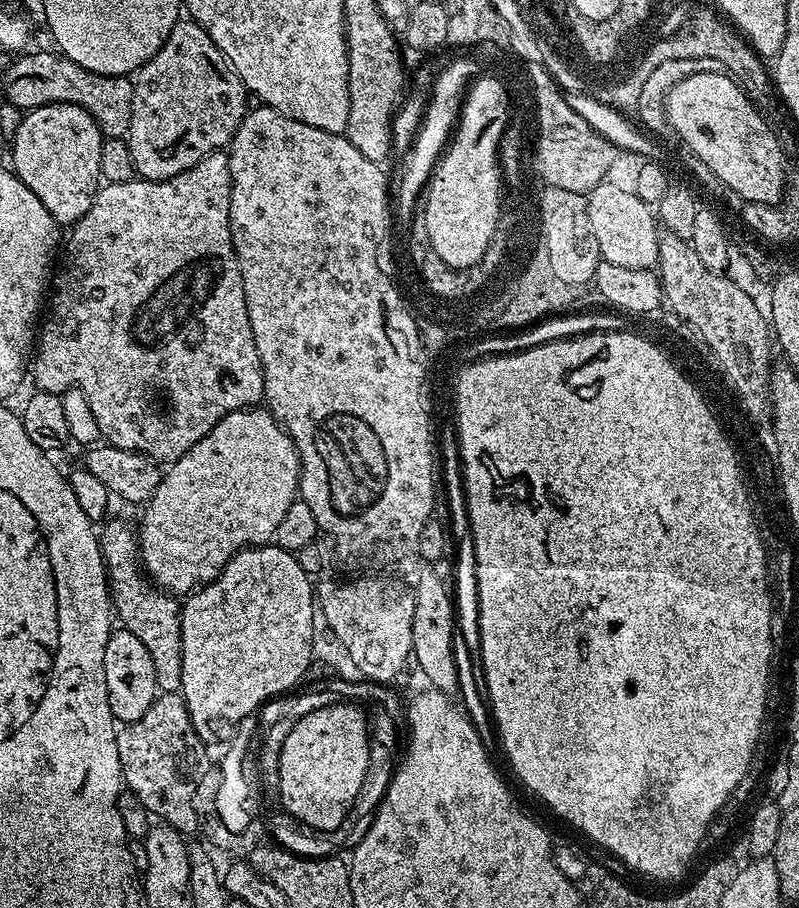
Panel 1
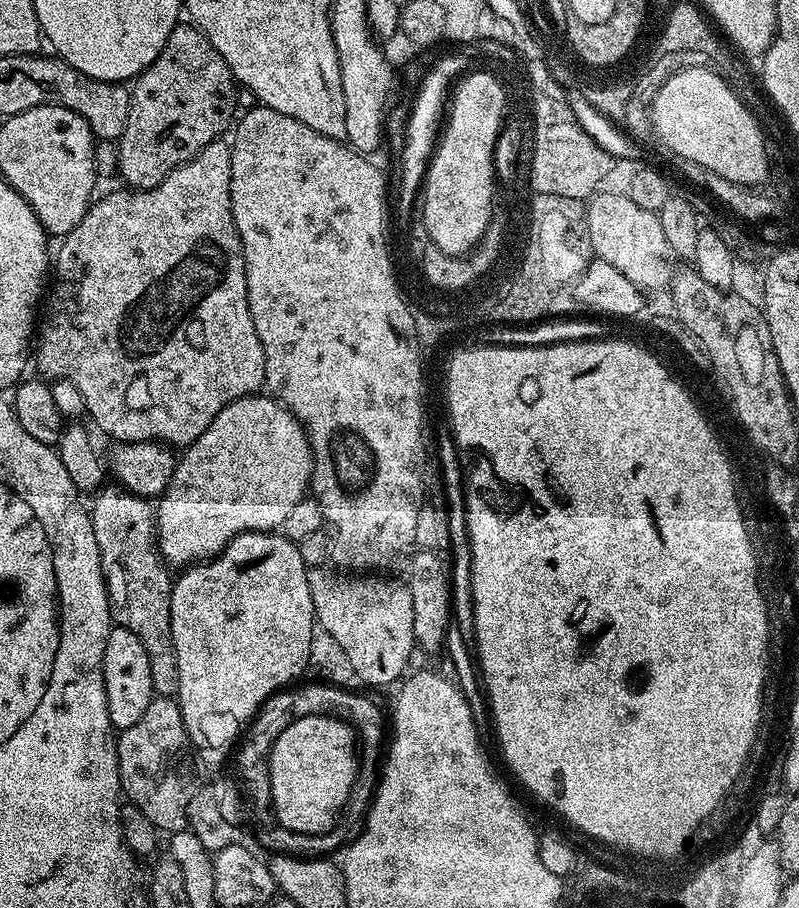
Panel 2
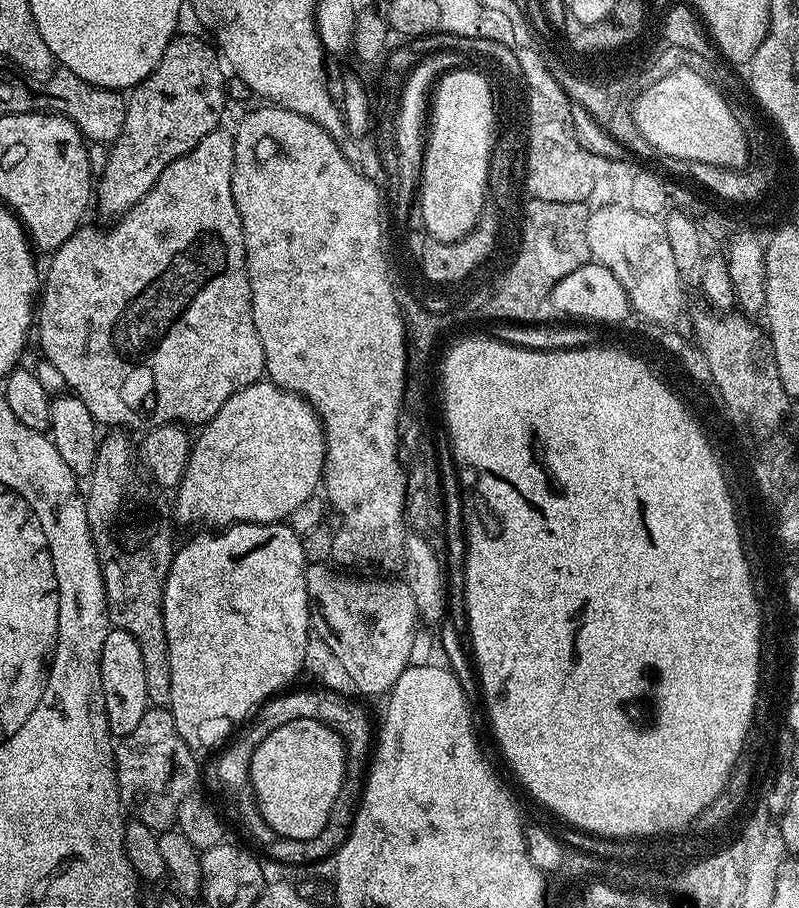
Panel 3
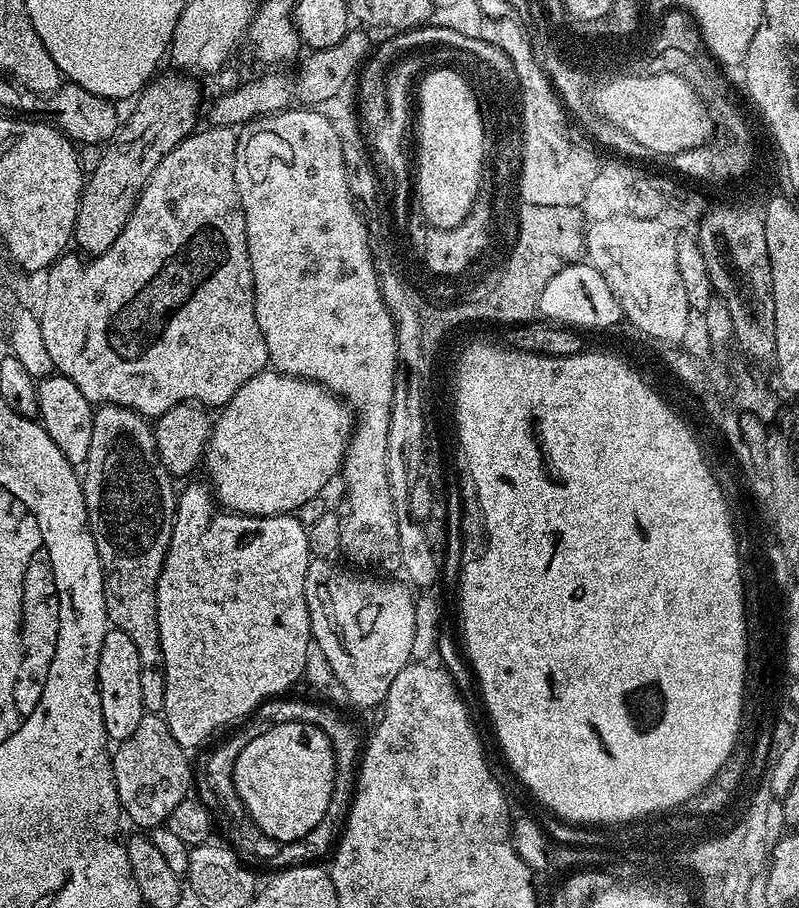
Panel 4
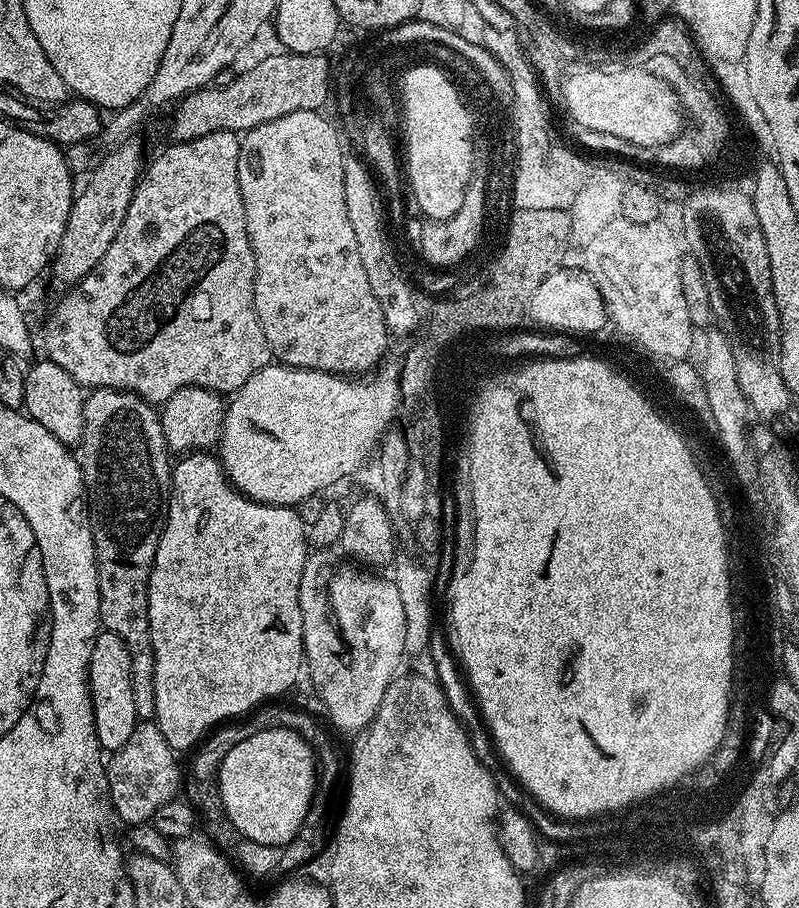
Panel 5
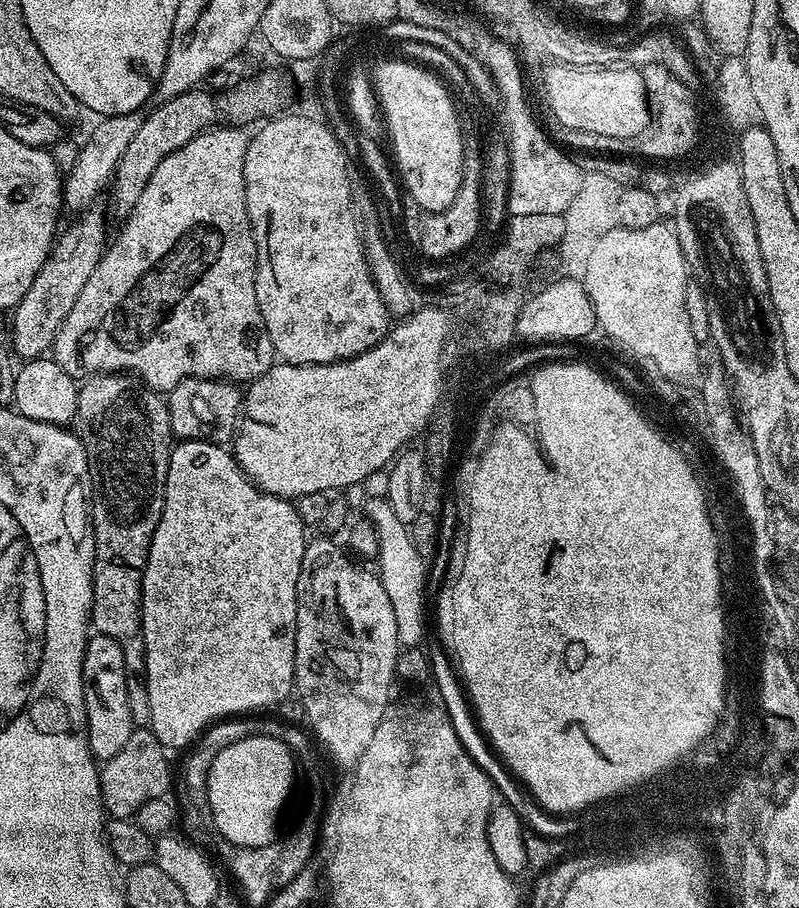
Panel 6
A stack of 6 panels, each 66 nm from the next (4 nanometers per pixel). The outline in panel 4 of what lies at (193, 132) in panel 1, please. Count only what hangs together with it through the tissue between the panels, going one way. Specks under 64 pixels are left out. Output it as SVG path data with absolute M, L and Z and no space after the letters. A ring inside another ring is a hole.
M175 74L176 76L157 75L145 84L143 90L135 97L136 105L132 113L116 129L115 136L103 145L104 153L102 162L98 162L98 170L87 173L84 181L84 192L80 195L78 206L78 218L76 219L76 230L74 233L75 247L80 247L81 253L88 252L89 257L100 256L118 238L118 234L126 226L130 214L136 205L136 199L142 194L150 174L158 167L158 162L174 150L183 140L197 131L196 115L200 112L200 88L195 79L187 74Z

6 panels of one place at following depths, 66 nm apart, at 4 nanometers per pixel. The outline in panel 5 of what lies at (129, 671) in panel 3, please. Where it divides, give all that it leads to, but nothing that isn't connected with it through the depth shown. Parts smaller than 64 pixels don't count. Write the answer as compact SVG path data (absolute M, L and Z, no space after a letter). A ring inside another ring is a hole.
M107 630L101 631L90 650L90 666L88 667L88 689L94 710L94 730L98 734L98 742L105 753L117 752L126 746L130 734L134 734L138 717L134 710L134 690L130 678L132 655L118 638L118 634Z

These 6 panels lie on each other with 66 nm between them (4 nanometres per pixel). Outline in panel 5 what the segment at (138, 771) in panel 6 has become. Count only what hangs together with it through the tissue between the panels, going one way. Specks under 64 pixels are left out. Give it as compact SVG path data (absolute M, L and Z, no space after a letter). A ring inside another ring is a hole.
M155 722L137 723L134 734L126 741L126 746L122 746L117 752L111 753L107 761L108 769L108 789L112 799L112 811L116 813L121 821L125 820L125 825L146 824L152 819L160 806L166 806L166 802L177 799L180 792L180 764L176 749L162 738L162 730Z

